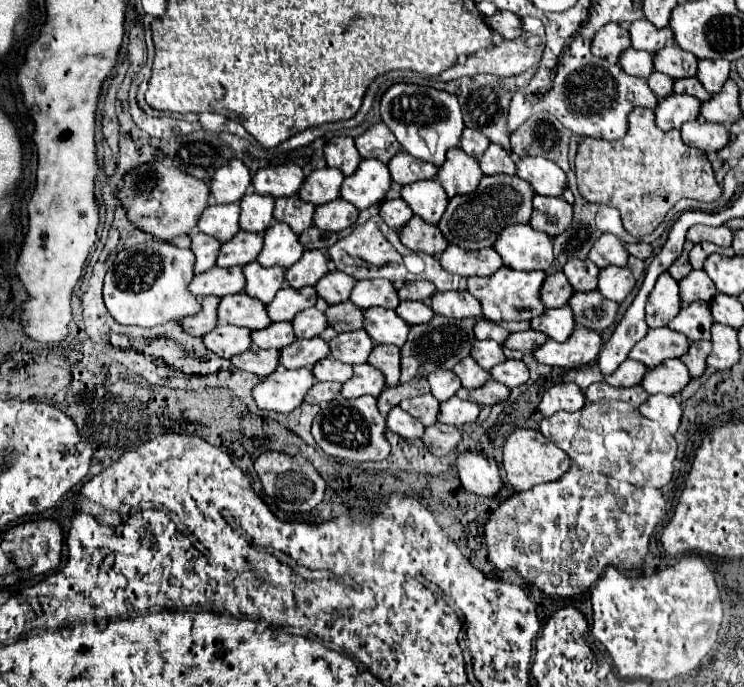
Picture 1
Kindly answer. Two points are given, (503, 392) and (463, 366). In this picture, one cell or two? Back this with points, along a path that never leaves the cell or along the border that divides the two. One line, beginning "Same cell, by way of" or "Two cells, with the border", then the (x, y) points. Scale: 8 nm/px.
Two cells, with the border (462, 388), (479, 389), (481, 386), (487, 384), (487, 382), (491, 378)

